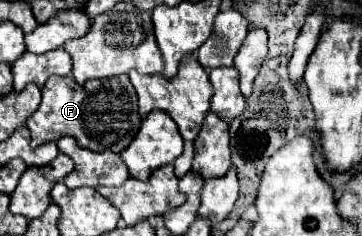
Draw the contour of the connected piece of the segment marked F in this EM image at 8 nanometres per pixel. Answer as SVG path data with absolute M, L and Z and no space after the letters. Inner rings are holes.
M117 75L109 79L93 79L85 85L77 85L73 77L49 77L41 89L43 99L39 109L29 117L27 127L31 131L31 143L55 143L57 139L71 135L77 145L89 151L121 153L137 135L141 117L137 111L137 95L129 81L129 75Z

